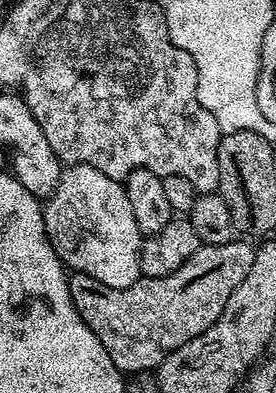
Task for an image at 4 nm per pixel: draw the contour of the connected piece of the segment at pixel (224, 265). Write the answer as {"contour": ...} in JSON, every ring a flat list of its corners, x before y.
{"contour":[[236,239,220,245,200,244,199,250,184,265,177,267,177,271,164,277,140,276,139,280,129,287,120,289,105,287,105,283,89,275,72,272,69,277,71,298,81,319,91,328,93,335,101,339,101,347,109,351,109,359,113,359,120,373,130,375,143,373,146,369,155,371,169,354,197,339,197,335,209,331,209,327,213,327,217,319,221,319,225,303,229,303,229,295,233,295,233,291,241,287,241,279,249,275,249,267,253,263,255,249,247,246,245,242,247,241]]}

